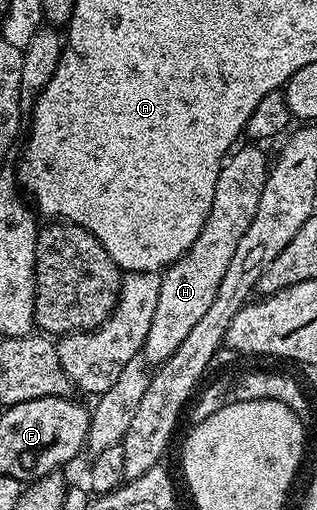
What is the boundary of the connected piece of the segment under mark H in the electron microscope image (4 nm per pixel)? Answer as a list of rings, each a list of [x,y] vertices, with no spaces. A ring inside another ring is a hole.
[[[255,143],[245,145],[245,148],[237,147],[220,165],[214,202],[202,226],[202,234],[198,234],[194,246],[190,246],[186,255],[163,269],[154,322],[150,322],[150,334],[146,334],[142,349],[143,359],[149,365],[159,366],[170,359],[202,314],[210,310],[214,294],[218,294],[218,286],[222,286],[222,278],[230,267],[230,258],[234,258],[234,250],[238,242],[242,242],[242,234],[246,234],[250,222],[254,222],[254,214],[258,214],[258,202],[266,186],[270,156],[268,160],[267,154],[260,149],[263,147]]]

